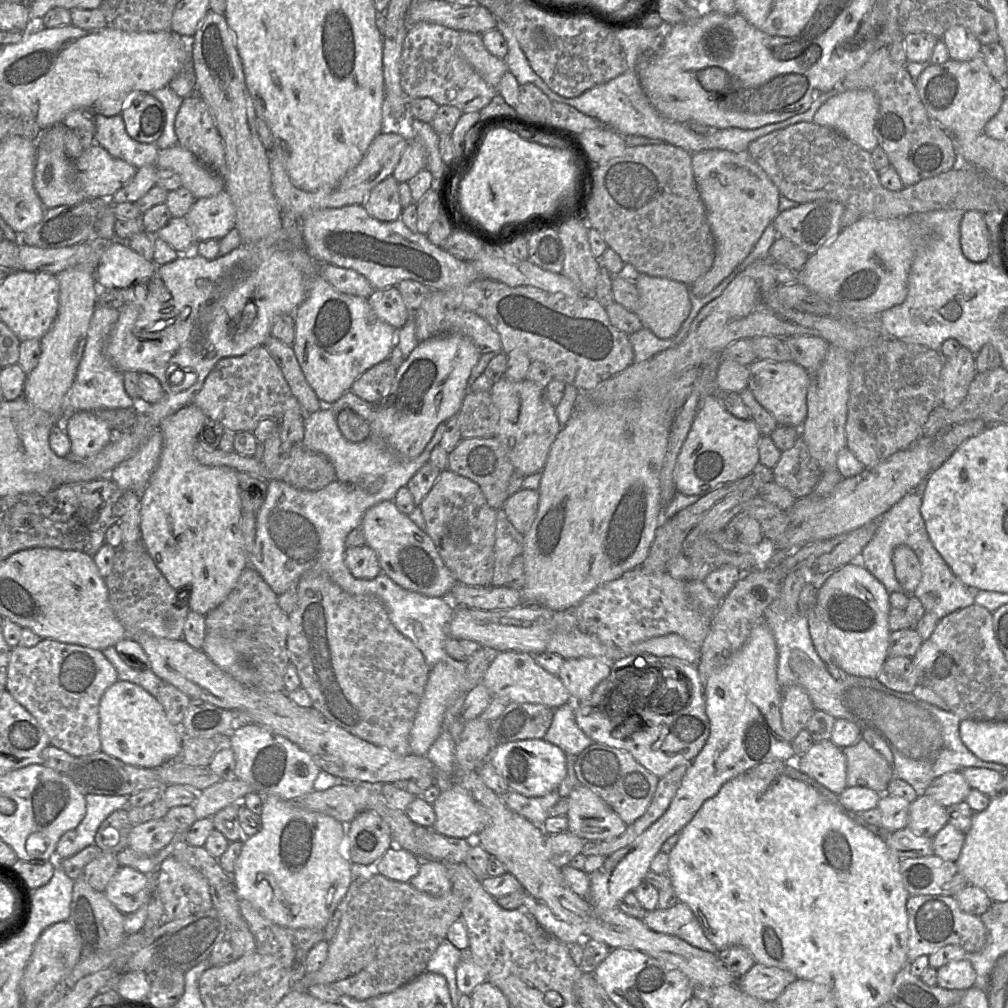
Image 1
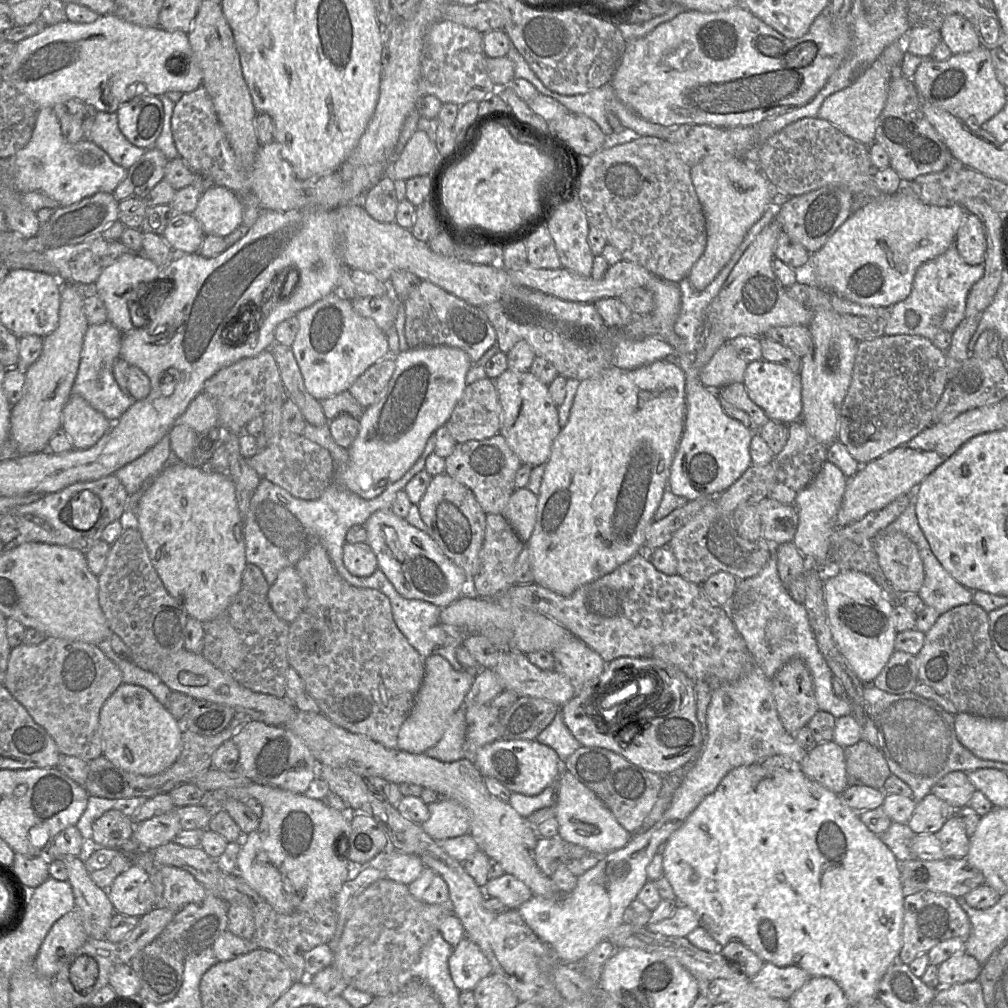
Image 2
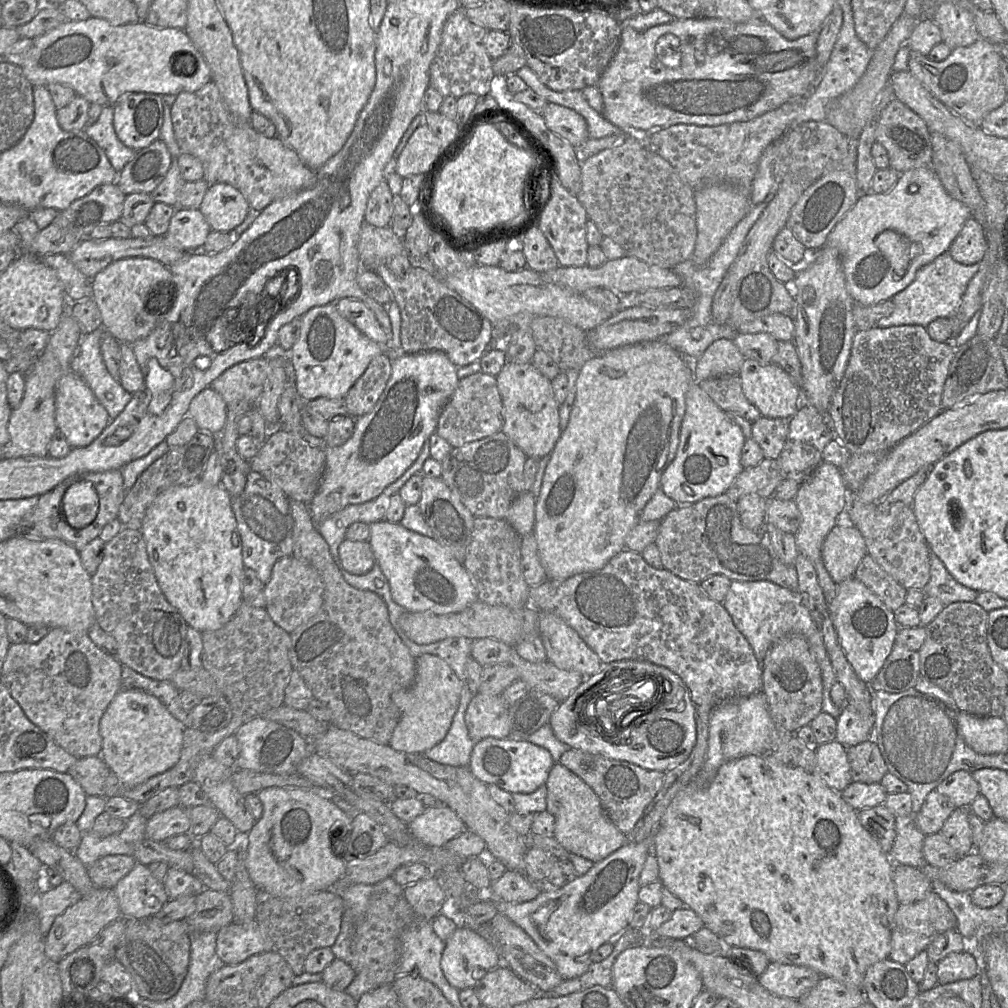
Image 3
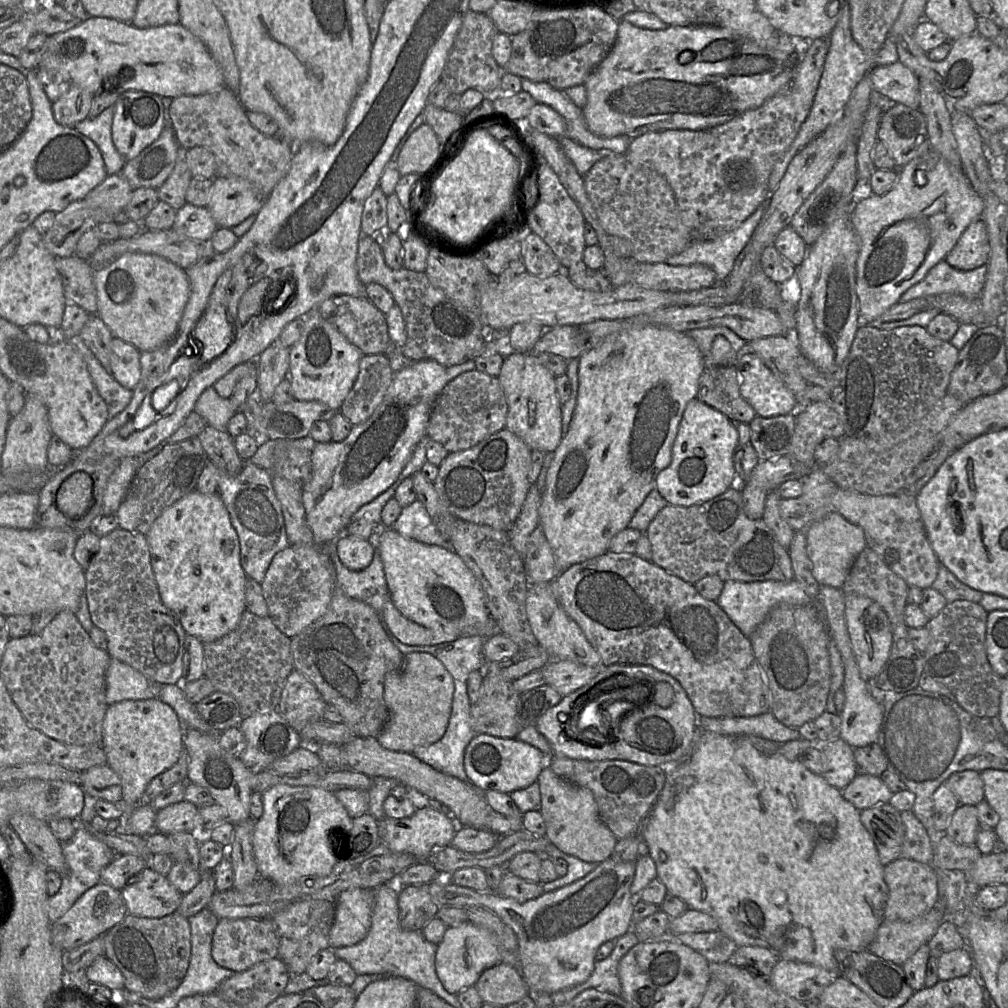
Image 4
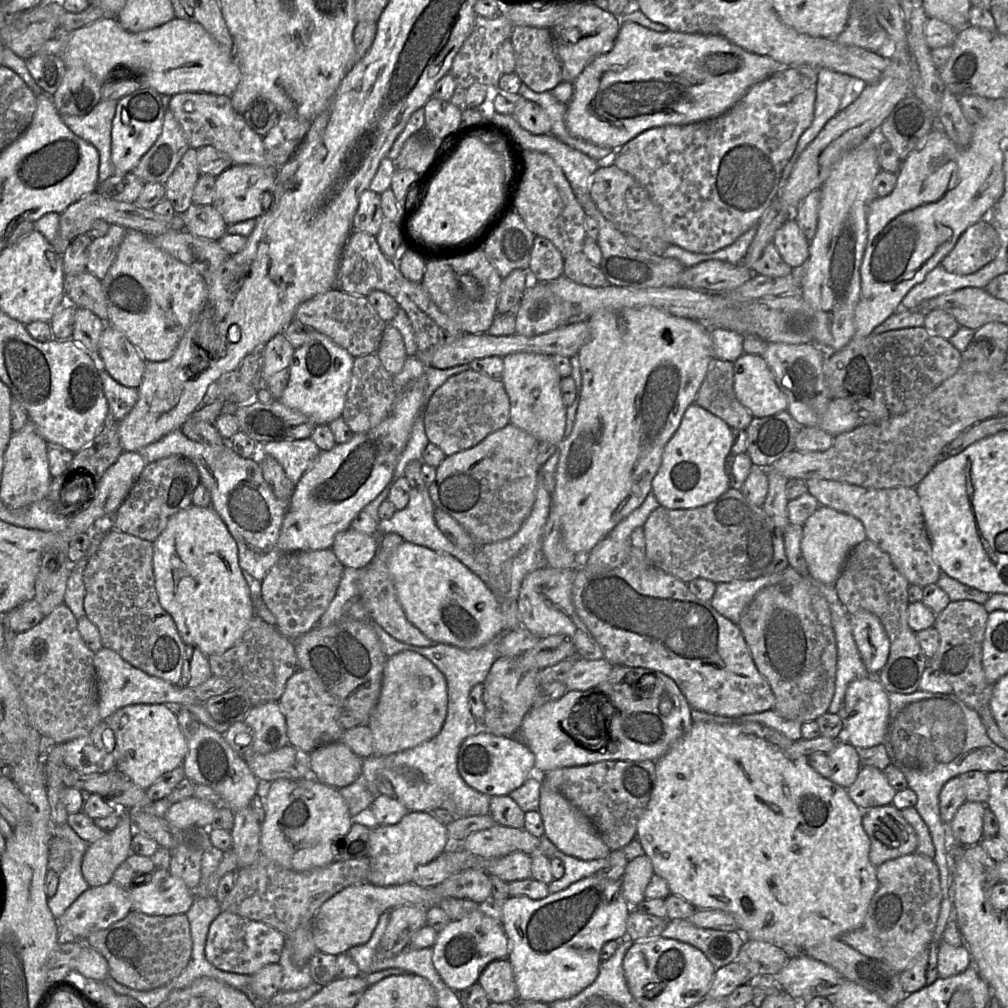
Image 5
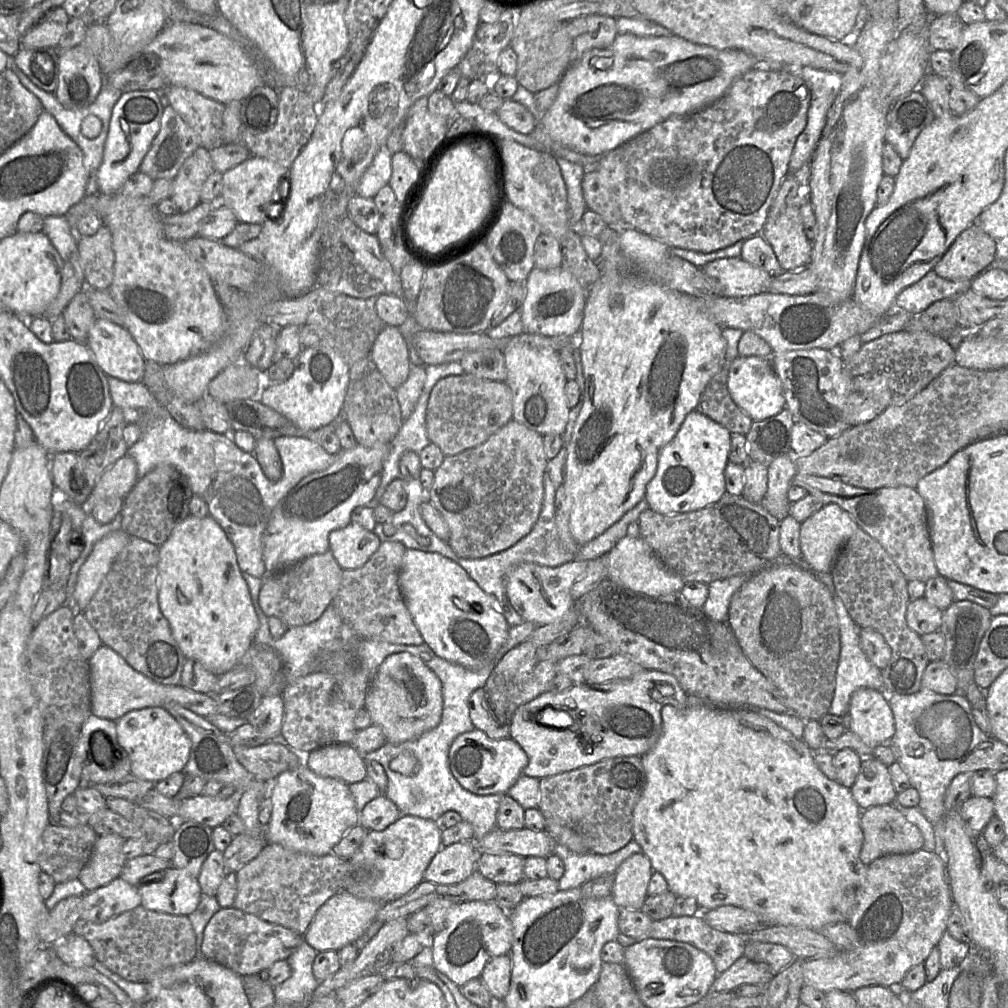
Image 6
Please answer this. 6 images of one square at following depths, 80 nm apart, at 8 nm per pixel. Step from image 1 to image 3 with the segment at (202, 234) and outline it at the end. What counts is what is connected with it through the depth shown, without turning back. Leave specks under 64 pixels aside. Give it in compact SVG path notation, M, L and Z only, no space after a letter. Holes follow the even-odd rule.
M215 183L209 186L199 210L212 231L231 232L251 212L251 208L234 186Z

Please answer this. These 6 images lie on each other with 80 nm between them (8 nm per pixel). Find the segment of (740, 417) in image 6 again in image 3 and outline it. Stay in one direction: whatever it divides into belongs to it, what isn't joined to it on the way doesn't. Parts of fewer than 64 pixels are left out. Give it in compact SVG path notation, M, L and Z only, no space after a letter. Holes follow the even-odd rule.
M738 374L698 381L700 388L724 411L736 413L751 423L762 415L745 397Z

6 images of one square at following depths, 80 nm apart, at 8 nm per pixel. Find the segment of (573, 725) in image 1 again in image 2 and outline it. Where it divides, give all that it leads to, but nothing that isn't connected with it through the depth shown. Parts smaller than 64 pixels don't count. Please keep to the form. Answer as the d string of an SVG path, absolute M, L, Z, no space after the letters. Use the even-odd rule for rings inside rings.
M559 710L554 720L537 737L536 741L553 748L563 765L563 762L581 747L580 742L574 737L563 720Z

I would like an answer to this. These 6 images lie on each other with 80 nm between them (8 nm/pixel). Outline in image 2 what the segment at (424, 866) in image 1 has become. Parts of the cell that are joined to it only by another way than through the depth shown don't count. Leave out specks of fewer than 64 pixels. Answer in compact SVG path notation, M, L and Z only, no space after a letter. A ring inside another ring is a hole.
M424 868L421 875L408 885L408 889L414 898L424 903L441 904L449 900L446 882L429 868Z

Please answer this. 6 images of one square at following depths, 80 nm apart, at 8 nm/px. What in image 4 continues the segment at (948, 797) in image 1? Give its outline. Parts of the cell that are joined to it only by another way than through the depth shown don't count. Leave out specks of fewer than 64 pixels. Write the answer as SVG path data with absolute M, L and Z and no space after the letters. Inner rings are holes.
M964 770L951 774L945 781L959 805L977 805L984 799L984 783L980 772Z

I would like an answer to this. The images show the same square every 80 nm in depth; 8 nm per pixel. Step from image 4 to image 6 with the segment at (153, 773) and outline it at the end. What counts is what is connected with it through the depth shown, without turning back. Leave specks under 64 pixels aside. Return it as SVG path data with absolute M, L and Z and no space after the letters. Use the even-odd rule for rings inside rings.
M164 707L132 710L116 720L117 741L130 759L130 774L157 783L175 772L184 771L190 756L191 740L180 723ZM118 834L98 836L91 856L78 879L87 891L100 888L119 877L126 862L122 852L125 839Z

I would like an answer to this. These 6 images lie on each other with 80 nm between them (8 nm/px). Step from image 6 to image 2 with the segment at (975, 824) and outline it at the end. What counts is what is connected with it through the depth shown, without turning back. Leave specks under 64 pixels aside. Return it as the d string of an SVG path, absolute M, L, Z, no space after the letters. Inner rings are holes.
M958 816L950 817L935 835L941 842L946 857L964 858L968 854L970 837Z

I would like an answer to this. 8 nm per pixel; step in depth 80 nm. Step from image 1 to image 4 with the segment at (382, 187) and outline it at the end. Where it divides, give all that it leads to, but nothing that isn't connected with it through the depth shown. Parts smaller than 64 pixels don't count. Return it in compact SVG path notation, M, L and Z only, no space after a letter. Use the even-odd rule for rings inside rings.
M376 188L364 203L361 233L372 237L381 235L387 228L387 196Z

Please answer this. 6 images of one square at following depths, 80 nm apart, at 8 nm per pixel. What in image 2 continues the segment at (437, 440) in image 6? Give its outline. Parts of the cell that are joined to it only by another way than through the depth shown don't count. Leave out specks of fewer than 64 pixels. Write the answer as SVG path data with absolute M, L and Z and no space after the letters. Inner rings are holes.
M484 378L467 385L445 425L457 444L497 435L502 408L494 380Z

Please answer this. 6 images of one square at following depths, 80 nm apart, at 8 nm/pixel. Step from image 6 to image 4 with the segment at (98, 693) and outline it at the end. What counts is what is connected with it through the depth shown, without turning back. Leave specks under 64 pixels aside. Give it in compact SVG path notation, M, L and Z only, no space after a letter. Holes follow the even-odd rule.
M111 658L105 673L105 699L108 706L124 700L157 697L156 684L133 667Z

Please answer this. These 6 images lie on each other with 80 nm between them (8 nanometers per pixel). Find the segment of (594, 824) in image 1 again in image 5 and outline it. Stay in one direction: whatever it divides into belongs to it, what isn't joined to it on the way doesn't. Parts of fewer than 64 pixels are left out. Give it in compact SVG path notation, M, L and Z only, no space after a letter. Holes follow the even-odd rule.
M541 787L539 810L544 824L544 837L561 852L581 860L607 858L609 847L602 840L593 823L562 794Z

